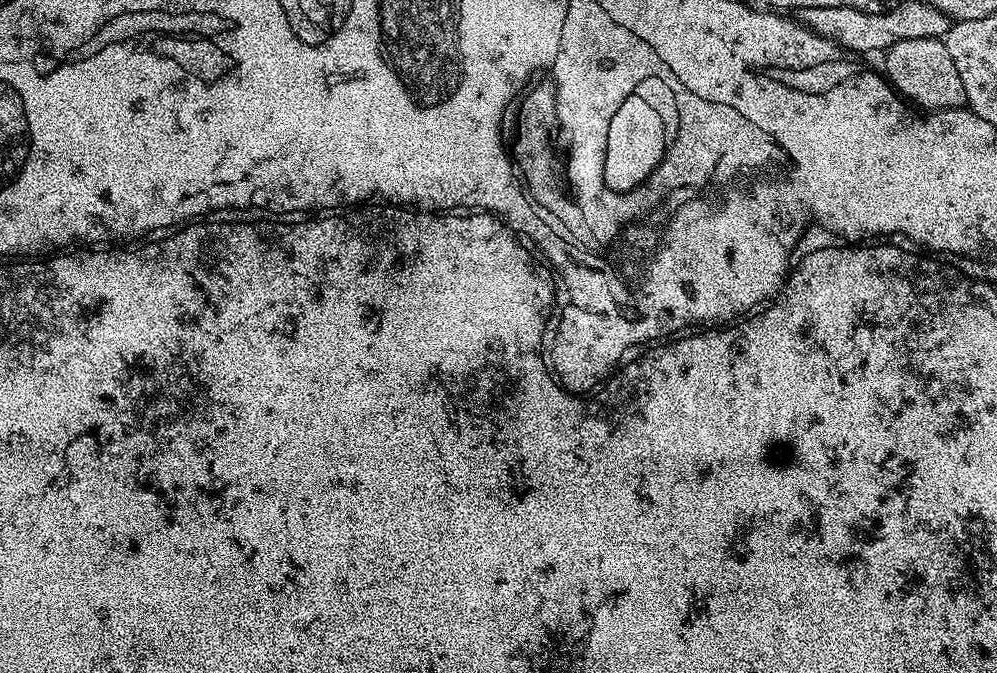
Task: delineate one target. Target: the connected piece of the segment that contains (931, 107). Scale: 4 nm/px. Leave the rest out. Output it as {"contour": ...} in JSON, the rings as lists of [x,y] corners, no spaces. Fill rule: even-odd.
{"contour":[[[910,38],[894,42],[894,46],[890,46],[883,53],[882,59],[882,72],[888,83],[905,101],[911,102],[917,109],[941,112],[967,105],[966,86],[962,86],[958,66],[954,66],[954,58],[950,58],[950,50],[946,50],[943,39]]]}

